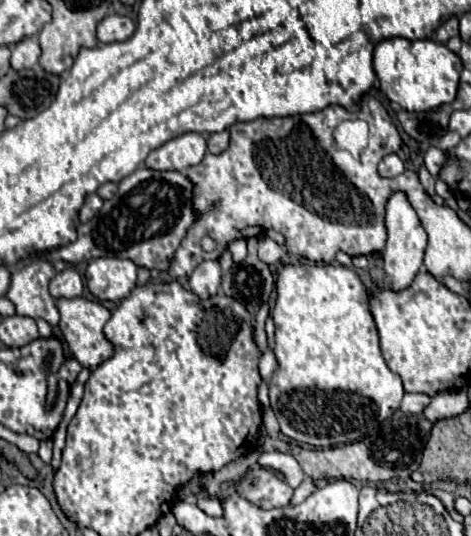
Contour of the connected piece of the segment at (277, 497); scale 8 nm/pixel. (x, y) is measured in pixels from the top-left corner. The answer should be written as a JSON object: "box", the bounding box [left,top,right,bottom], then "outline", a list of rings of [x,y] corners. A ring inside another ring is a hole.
{"box":[221,469,293,509],"outline":[[[247,469],[247,473],[239,481],[223,483],[221,489],[227,489],[233,485],[241,497],[247,501],[253,501],[253,505],[261,509],[273,509],[273,507],[285,507],[293,495],[293,489],[285,483],[281,475],[277,475],[273,469]]]}

